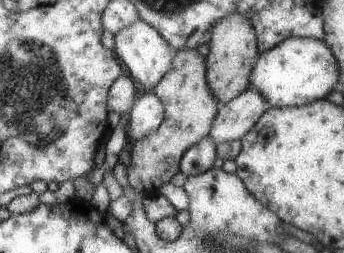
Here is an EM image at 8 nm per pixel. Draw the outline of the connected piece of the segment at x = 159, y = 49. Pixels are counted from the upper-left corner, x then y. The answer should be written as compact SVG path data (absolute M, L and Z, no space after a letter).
M141 19L120 30L115 37L116 46L114 46L113 52L122 60L126 74L141 91L152 92L158 85L158 82L172 68L172 60L176 57L177 51L168 45L168 42L156 31L156 28L153 28Z

